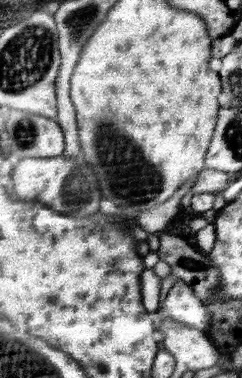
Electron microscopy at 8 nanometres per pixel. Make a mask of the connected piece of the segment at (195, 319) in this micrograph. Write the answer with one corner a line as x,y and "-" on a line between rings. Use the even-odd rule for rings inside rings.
179,279
176,282
158,315
160,319
156,323
161,323
161,325
165,319
173,319
190,327
200,328
204,332
209,328
207,327
206,305
196,293
195,287
184,280

